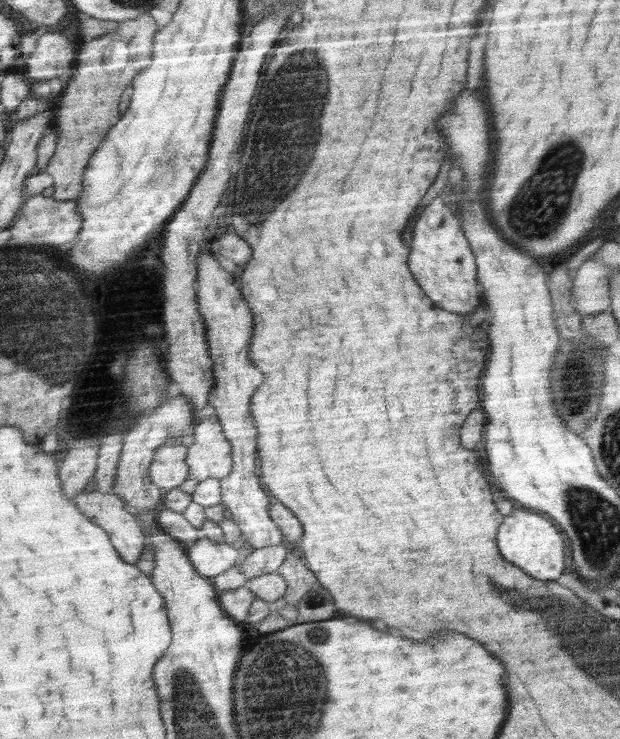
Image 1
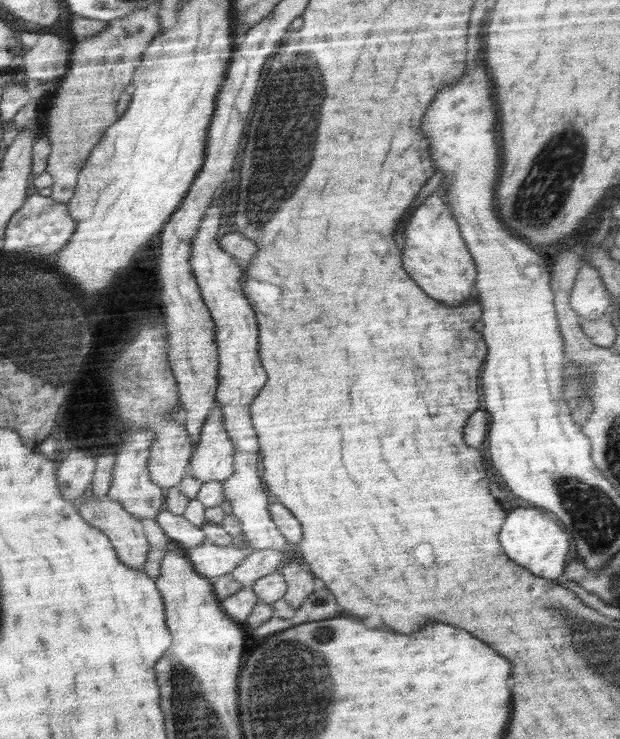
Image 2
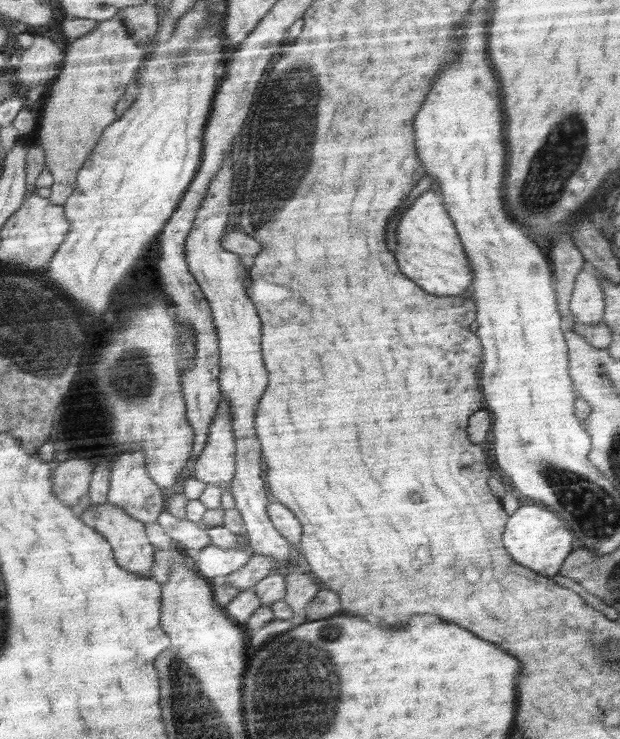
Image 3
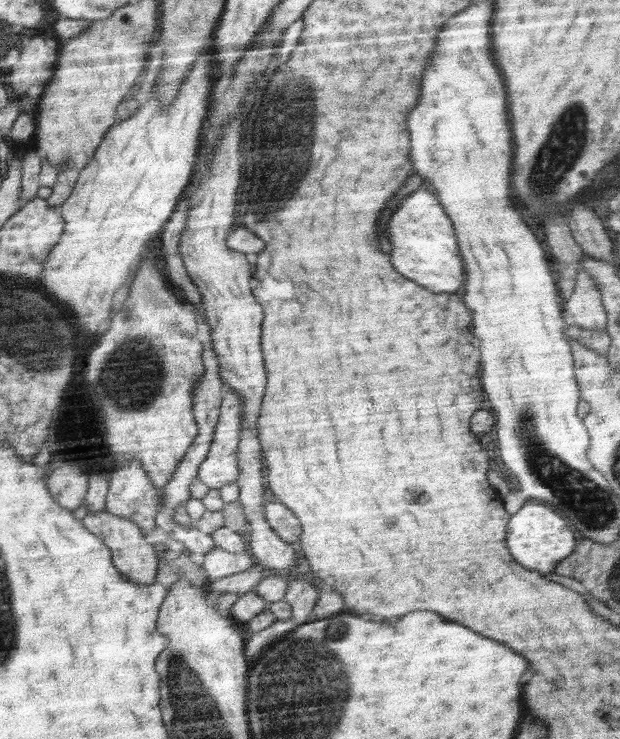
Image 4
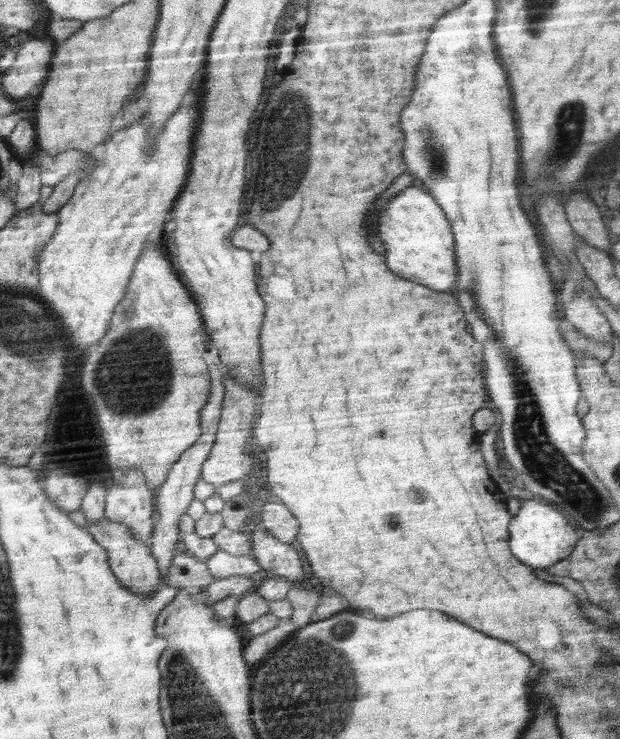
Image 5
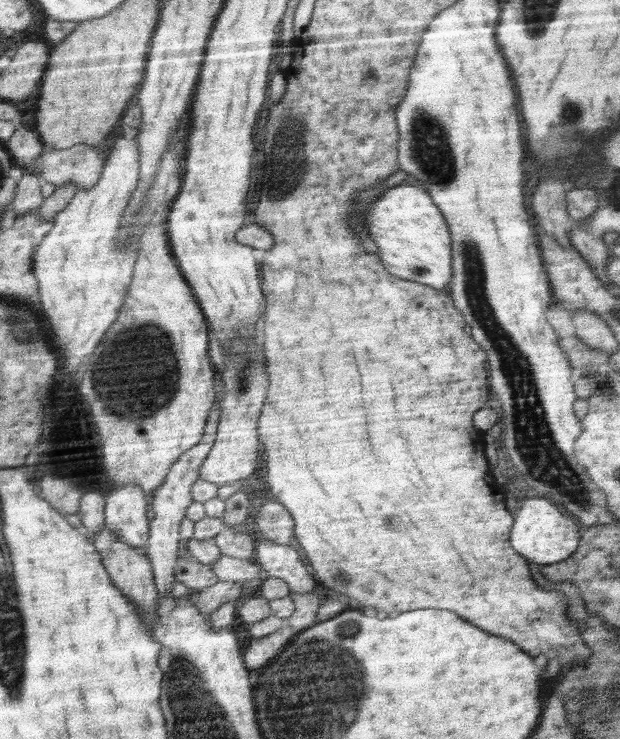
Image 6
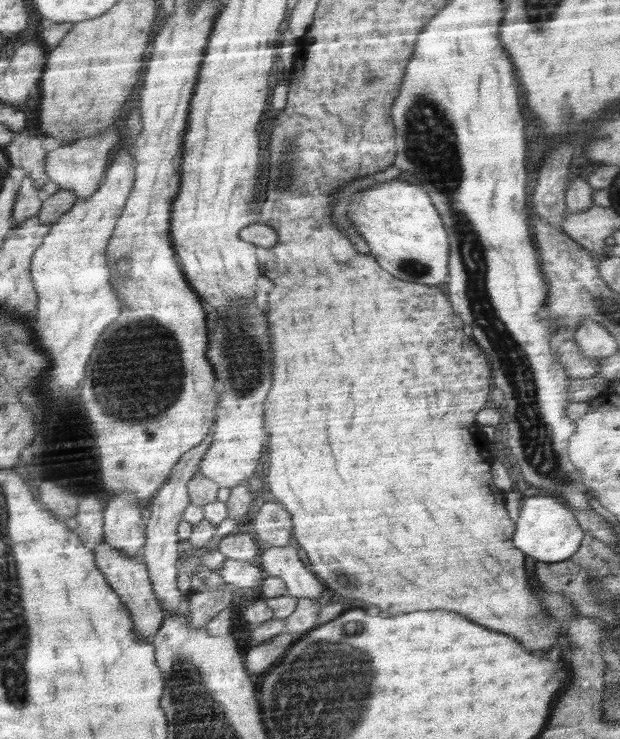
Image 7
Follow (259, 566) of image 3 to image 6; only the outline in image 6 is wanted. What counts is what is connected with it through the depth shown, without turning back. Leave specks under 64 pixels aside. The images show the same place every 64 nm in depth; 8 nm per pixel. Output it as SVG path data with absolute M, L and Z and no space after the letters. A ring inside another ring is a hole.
M219 580L214 586L192 593L189 597L198 612L209 617L214 610L218 610L226 602L237 601L241 596L242 588L240 582Z

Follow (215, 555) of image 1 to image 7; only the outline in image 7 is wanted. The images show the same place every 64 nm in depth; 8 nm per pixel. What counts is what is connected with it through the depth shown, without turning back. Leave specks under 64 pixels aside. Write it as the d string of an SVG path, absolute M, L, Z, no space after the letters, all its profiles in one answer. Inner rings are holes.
M226 558L218 574L224 582L232 584L235 588L252 588L264 577L258 562L240 562L232 558Z

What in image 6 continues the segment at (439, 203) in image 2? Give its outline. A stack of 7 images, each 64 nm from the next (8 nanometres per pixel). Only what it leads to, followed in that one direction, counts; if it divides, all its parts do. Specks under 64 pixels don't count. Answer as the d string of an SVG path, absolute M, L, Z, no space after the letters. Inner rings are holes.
M410 184L390 188L370 202L364 214L364 226L378 248L376 254L382 256L382 264L390 268L390 274L444 290L448 276L453 276L453 240L441 209L430 195Z

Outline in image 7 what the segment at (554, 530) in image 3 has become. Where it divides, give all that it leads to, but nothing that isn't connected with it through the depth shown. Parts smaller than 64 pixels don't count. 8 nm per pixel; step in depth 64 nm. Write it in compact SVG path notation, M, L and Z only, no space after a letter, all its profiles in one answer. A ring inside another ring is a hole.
M528 494L528 498L521 500L519 512L513 543L525 552L525 556L531 556L536 561L553 563L569 559L581 546L580 540L585 538L576 513L564 504L562 498Z

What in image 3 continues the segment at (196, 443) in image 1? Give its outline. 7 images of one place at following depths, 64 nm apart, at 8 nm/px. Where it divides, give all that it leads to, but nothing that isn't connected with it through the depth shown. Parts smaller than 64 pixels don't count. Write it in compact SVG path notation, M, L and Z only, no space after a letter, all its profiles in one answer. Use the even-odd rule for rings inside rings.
M224 399L208 432L208 442L193 468L193 476L208 485L228 486L236 476L237 440L234 439L230 403Z

